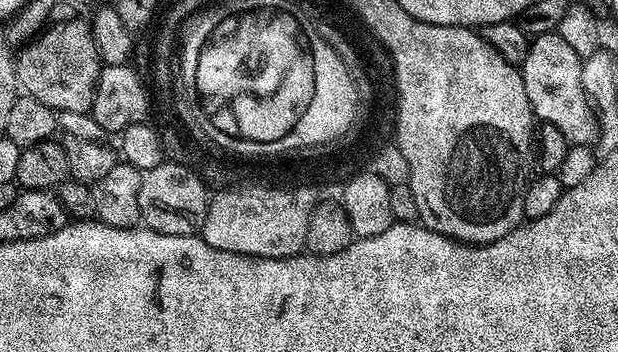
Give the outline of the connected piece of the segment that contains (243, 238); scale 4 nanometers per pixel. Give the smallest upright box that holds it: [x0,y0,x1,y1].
[200,188,313,258]

